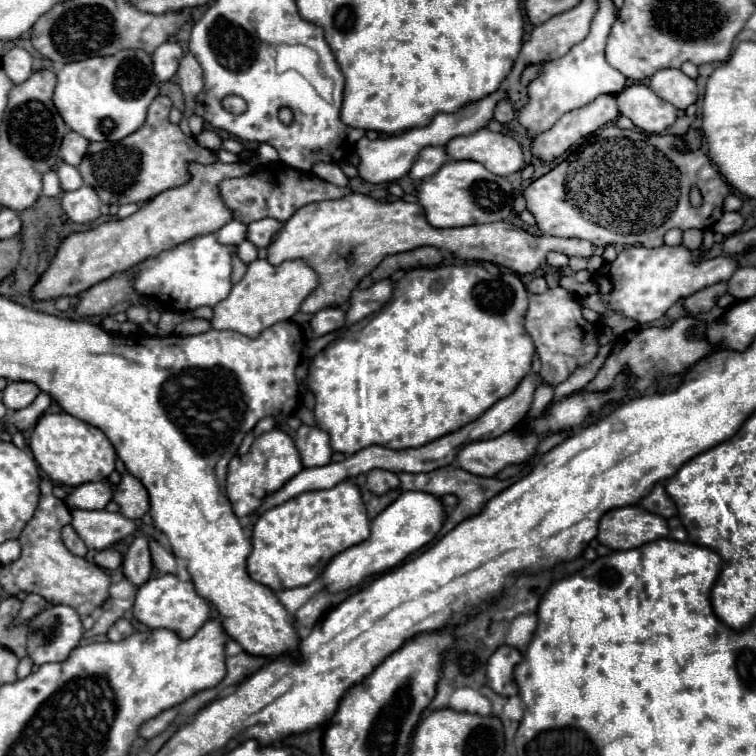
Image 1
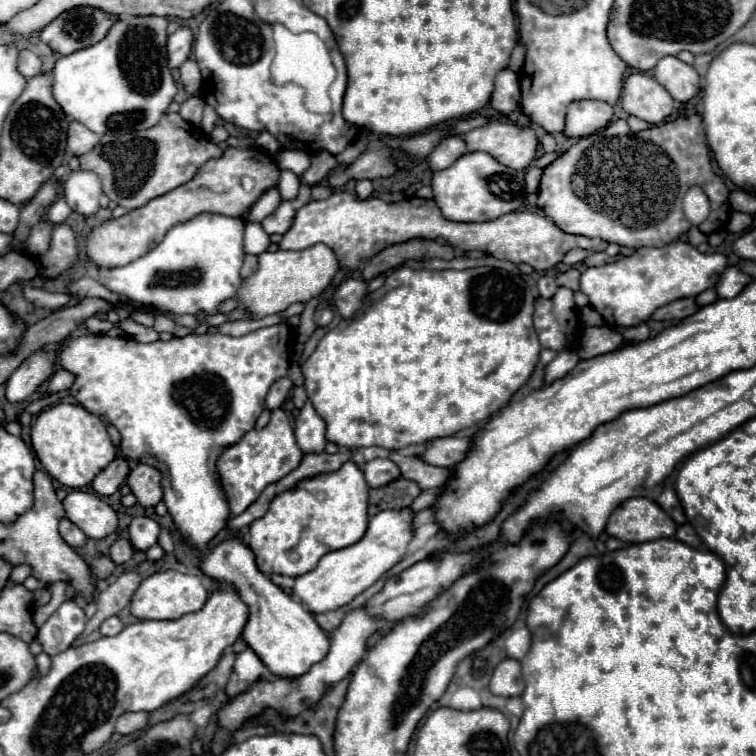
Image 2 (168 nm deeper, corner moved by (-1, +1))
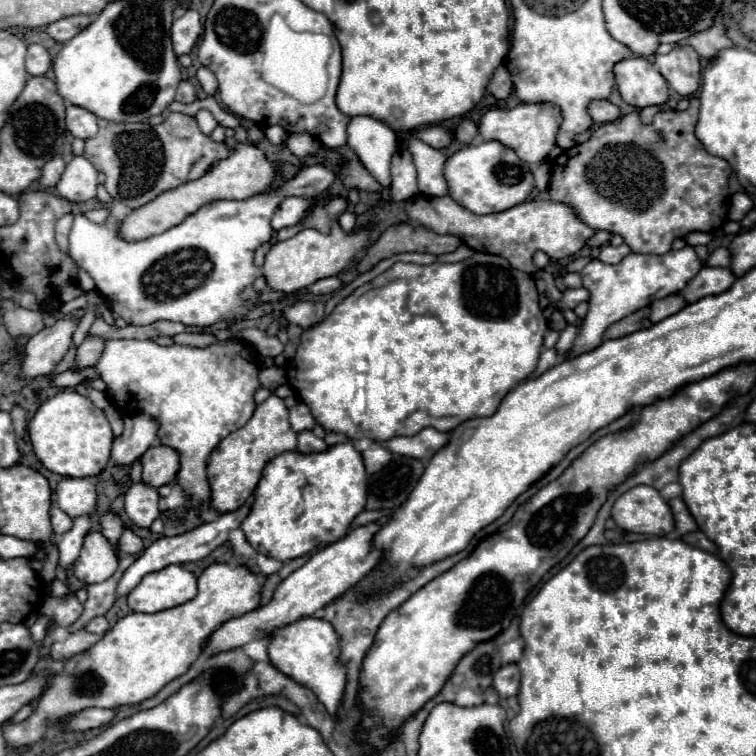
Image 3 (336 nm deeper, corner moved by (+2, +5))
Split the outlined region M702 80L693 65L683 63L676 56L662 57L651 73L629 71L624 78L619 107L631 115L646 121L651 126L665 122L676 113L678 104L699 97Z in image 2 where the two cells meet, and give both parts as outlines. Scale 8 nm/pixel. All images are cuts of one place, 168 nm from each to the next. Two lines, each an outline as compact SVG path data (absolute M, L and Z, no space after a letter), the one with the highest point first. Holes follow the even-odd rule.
M676 56L662 57L651 74L679 105L695 95L699 97L702 85L699 74L693 65L683 63Z
M629 71L624 78L619 107L651 126L665 122L676 113L678 103L651 73Z

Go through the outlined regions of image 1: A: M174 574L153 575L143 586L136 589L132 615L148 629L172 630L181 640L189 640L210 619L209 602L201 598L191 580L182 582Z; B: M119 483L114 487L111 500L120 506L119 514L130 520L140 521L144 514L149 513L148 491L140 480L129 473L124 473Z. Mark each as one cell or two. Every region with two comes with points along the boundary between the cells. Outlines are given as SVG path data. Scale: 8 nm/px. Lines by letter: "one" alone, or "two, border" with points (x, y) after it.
A: one
B: one

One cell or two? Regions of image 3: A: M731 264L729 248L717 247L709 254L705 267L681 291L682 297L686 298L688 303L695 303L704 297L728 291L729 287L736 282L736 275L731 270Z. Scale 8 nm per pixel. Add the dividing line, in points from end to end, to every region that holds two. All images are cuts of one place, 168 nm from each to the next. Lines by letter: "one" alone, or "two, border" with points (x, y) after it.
A: two, border (705, 264), (718, 266), (730, 268)

